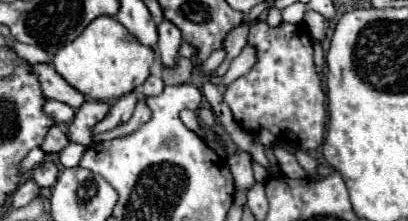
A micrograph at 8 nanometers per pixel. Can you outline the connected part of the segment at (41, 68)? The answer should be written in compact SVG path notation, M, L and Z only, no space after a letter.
M34 63L30 65L32 73L38 77L42 93L46 99L56 99L62 101L74 109L78 109L84 103L84 95L78 93L72 85L68 85L54 69L54 65L50 63Z

